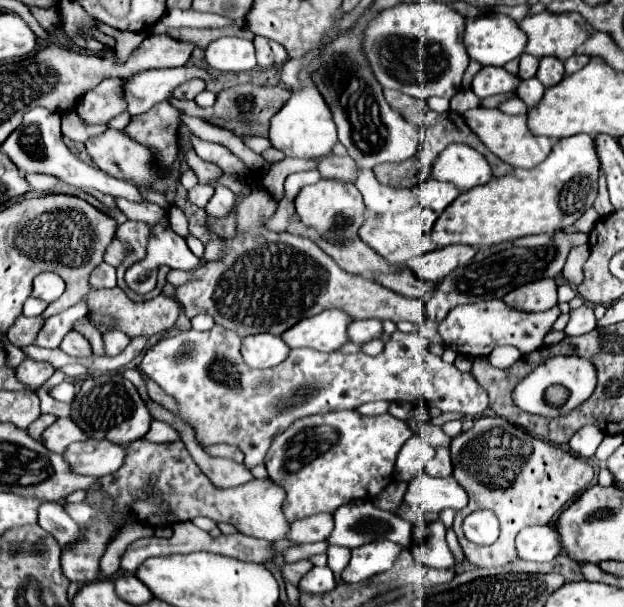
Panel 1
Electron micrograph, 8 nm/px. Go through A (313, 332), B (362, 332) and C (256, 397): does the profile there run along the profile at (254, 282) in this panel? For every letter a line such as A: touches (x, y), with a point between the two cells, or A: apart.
A: touches (319, 313)
B: touches (368, 318)
C: touches (229, 329)

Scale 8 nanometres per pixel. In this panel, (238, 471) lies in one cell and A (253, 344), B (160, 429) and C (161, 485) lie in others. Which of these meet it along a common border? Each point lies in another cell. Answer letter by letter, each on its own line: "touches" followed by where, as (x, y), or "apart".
A: apart
B: touches (170, 425)
C: touches (206, 475)

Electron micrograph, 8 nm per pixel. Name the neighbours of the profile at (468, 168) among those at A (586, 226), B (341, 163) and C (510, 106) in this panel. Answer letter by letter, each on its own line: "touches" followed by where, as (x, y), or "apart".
A: apart
B: apart
C: apart

